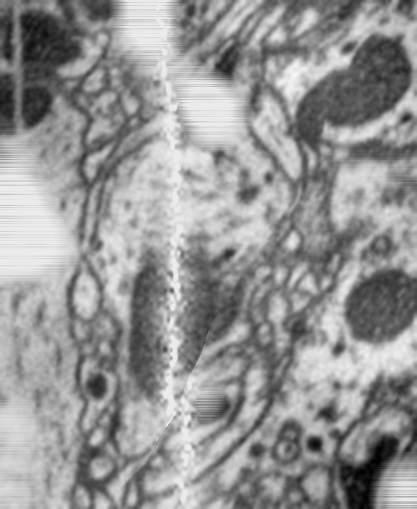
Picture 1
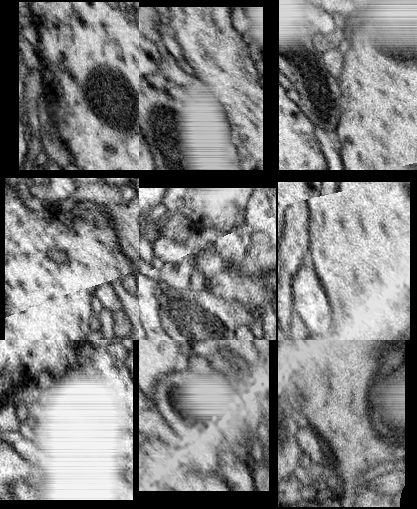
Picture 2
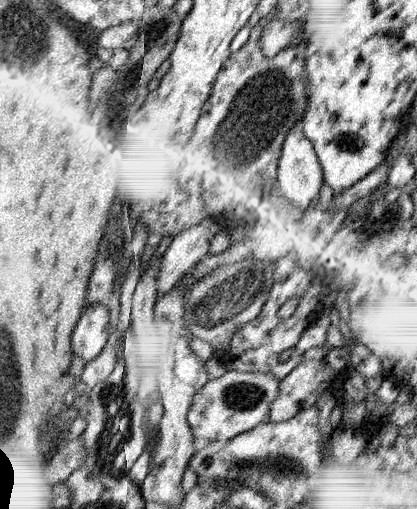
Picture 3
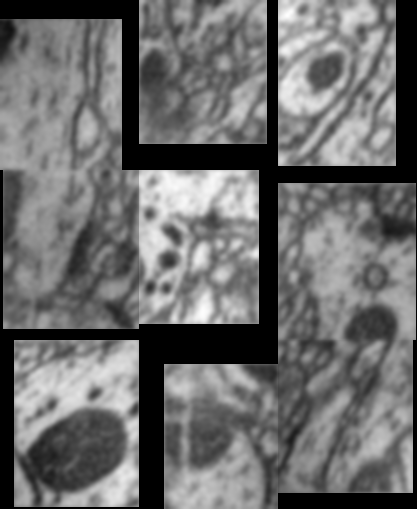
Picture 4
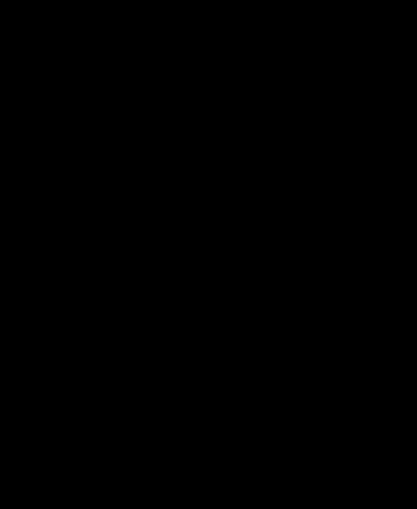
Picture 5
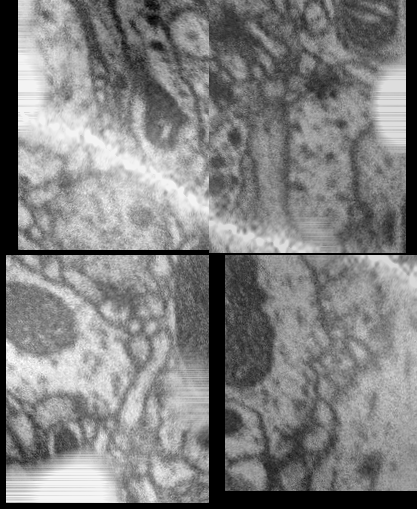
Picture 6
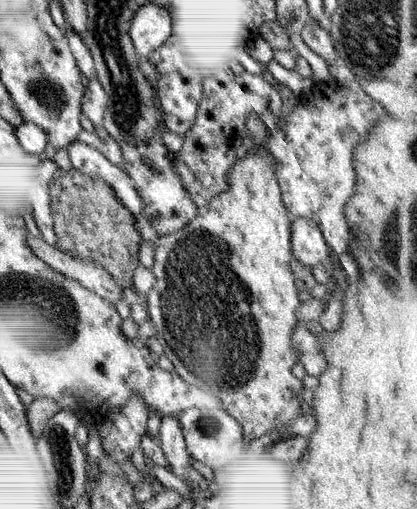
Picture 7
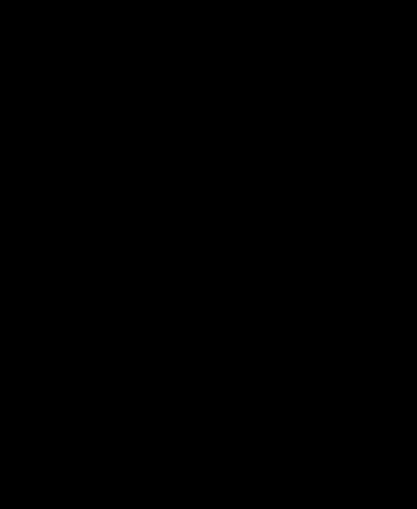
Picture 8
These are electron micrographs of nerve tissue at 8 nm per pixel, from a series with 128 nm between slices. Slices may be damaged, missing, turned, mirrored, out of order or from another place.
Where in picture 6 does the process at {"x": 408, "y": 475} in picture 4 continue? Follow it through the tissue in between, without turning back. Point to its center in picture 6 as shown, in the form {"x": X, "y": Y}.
{"x": 191, "y": 34}

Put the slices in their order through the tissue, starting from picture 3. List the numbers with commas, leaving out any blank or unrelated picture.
3, 2, 4, 1, 7, 6

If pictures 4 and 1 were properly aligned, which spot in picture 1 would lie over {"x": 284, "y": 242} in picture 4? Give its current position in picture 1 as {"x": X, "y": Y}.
{"x": 308, "y": 208}

